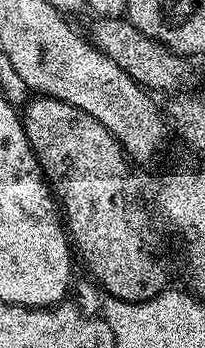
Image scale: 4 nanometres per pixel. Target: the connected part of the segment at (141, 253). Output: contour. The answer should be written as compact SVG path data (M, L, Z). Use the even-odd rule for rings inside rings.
M47 95L31 97L21 118L29 145L33 149L39 169L43 172L56 200L61 201L65 227L74 250L83 258L91 275L113 299L130 303L146 303L168 286L167 267L155 256L155 239L151 236L151 215L139 204L139 187L131 176L132 164L127 152L109 129L97 117L89 117L81 109Z

